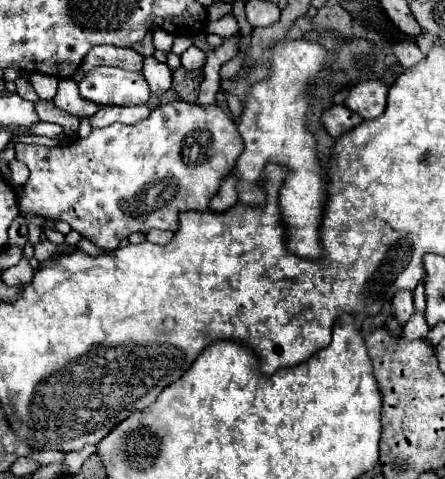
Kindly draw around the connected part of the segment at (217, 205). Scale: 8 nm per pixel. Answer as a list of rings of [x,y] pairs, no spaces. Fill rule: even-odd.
[[[229,175],[227,181],[223,181],[223,189],[219,189],[219,193],[211,199],[209,203],[209,211],[213,213],[225,213],[229,211],[237,201],[237,195],[235,195],[235,177]]]

